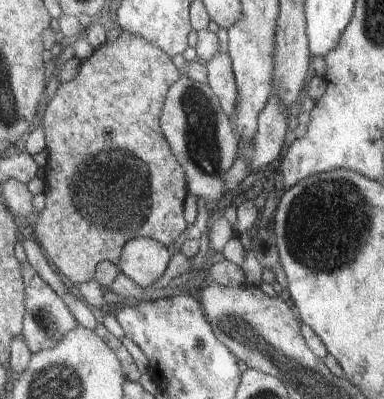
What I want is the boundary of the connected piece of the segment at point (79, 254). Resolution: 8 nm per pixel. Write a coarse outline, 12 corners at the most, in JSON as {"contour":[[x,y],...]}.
{"contour":[[125,31],[40,112],[33,240],[68,285],[167,247],[178,69]]}

